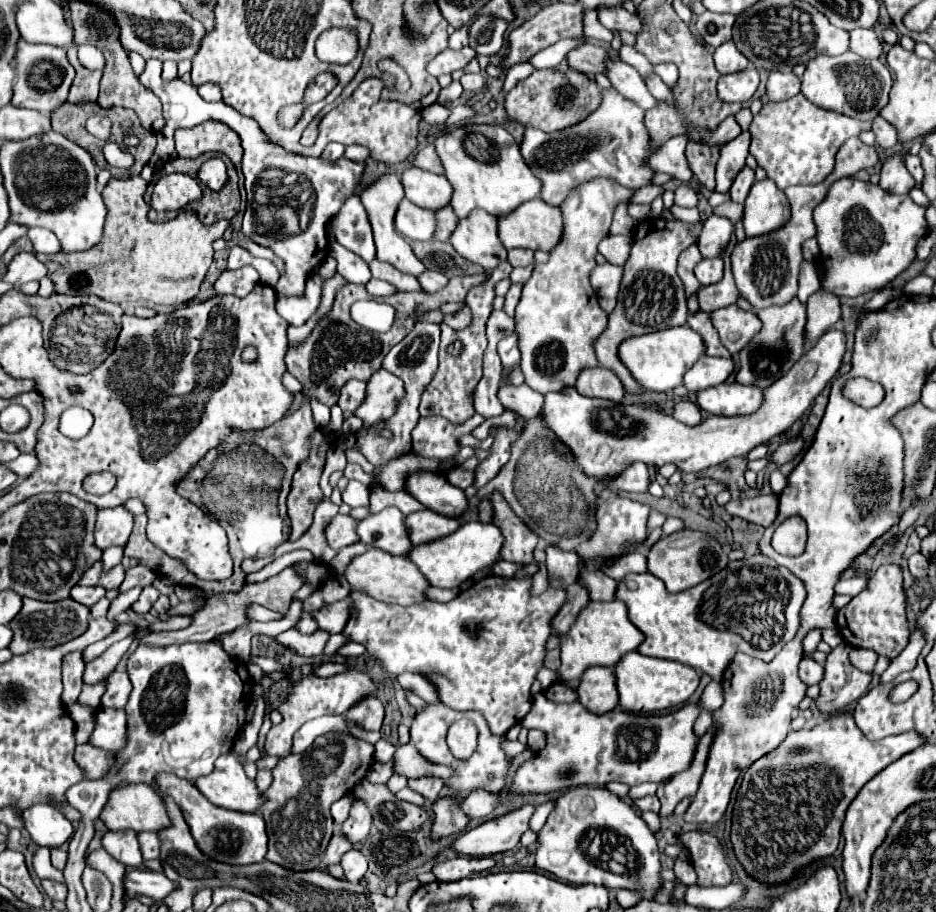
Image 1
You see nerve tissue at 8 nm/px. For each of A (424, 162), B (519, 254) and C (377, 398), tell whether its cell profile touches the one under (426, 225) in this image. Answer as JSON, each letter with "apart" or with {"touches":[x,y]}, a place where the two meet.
{"A":"apart","B":"apart","C":"apart"}

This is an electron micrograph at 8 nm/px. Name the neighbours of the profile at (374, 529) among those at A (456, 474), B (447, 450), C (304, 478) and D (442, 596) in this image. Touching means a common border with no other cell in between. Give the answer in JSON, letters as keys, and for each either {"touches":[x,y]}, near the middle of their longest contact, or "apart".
{"A":"apart","B":"apart","C":"apart","D":"apart"}

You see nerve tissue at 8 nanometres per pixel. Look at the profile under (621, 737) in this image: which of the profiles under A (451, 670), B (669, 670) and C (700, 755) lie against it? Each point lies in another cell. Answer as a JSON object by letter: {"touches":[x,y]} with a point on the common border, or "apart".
{"A":{"touches":[528,710]},"B":{"touches":[651,712]},"C":{"touches":[683,769]}}

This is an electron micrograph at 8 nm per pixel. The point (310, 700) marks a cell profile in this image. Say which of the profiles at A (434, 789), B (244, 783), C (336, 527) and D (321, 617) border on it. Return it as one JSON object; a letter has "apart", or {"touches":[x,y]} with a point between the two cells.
{"A":"apart","B":"apart","C":"apart","D":"apart"}

